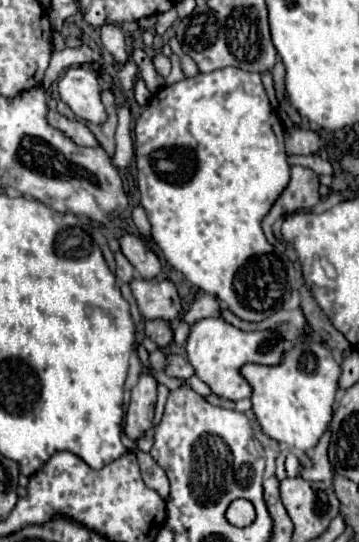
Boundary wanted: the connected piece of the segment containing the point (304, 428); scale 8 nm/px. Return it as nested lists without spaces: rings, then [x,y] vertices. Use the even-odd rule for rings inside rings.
[[[298,342],[278,366],[246,364],[242,368],[242,376],[252,386],[252,410],[264,434],[302,452],[318,444],[332,420],[340,372],[340,364],[320,342]]]

